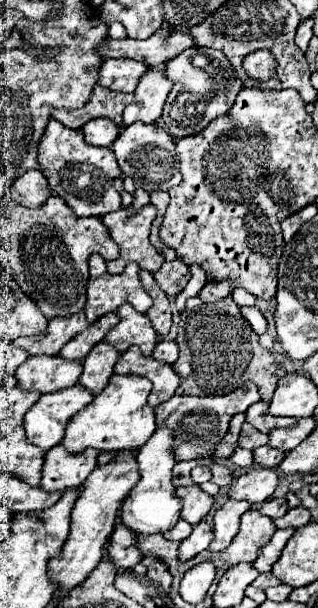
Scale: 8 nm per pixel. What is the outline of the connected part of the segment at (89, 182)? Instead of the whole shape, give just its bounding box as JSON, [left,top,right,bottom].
[38,118,122,216]

